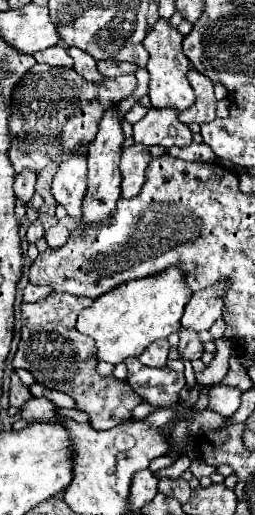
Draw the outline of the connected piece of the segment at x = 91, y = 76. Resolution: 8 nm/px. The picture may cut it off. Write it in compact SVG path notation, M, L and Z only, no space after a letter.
M68 47L68 55L74 59L74 71L80 73L86 81L90 83L98 83L102 85L102 81L106 81L106 77L98 71L98 61L94 57L90 57L86 51L80 51L76 47Z

